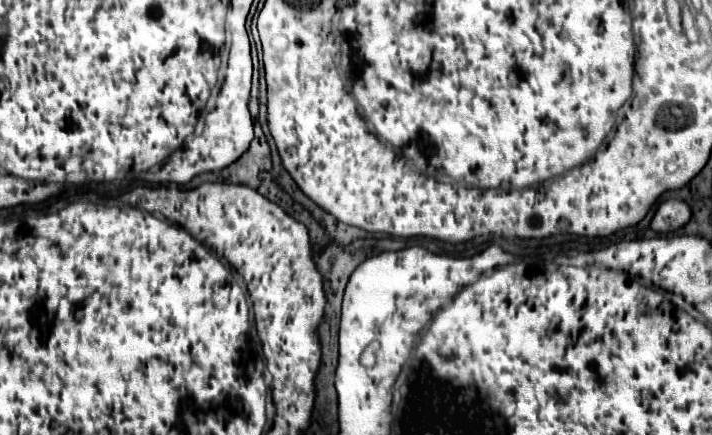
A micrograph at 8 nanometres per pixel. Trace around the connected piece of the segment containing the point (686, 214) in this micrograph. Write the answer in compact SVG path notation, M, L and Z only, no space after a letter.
M667 198L659 204L651 228L655 232L675 232L683 228L691 218L691 206L681 198Z

